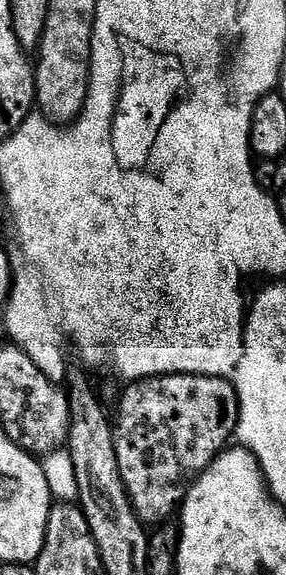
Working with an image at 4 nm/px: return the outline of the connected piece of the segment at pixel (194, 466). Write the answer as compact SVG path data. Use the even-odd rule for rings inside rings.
M157 374L154 378L138 378L124 388L117 406L117 418L115 414L112 423L121 480L129 494L129 503L142 523L161 524L174 517L189 487L236 435L237 392L225 378L208 378L202 374Z

